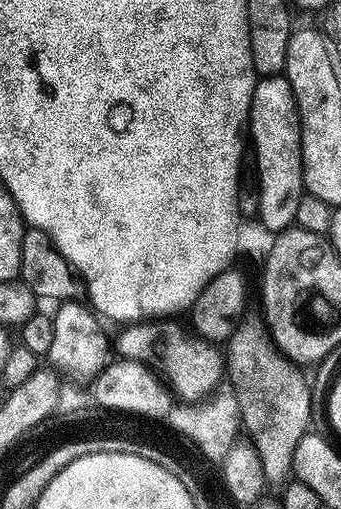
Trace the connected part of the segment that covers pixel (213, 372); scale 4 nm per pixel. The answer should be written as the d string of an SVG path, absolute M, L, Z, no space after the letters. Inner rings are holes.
M150 319L148 321L134 321L126 324L125 329L118 335L117 341L115 337L115 353L118 358L127 361L137 361L137 355L141 355L141 347L143 347L143 355L147 355L151 351L149 345L155 345L157 355L163 359L161 363L167 363L165 369L169 371L168 375L173 375L175 379L179 379L179 387L181 389L206 389L210 395L218 392L217 384L224 378L227 373L227 361L214 342L208 341L207 338L201 337L188 324L180 325L177 319ZM159 337L169 337L167 343L165 339ZM183 381L183 383L181 383Z

